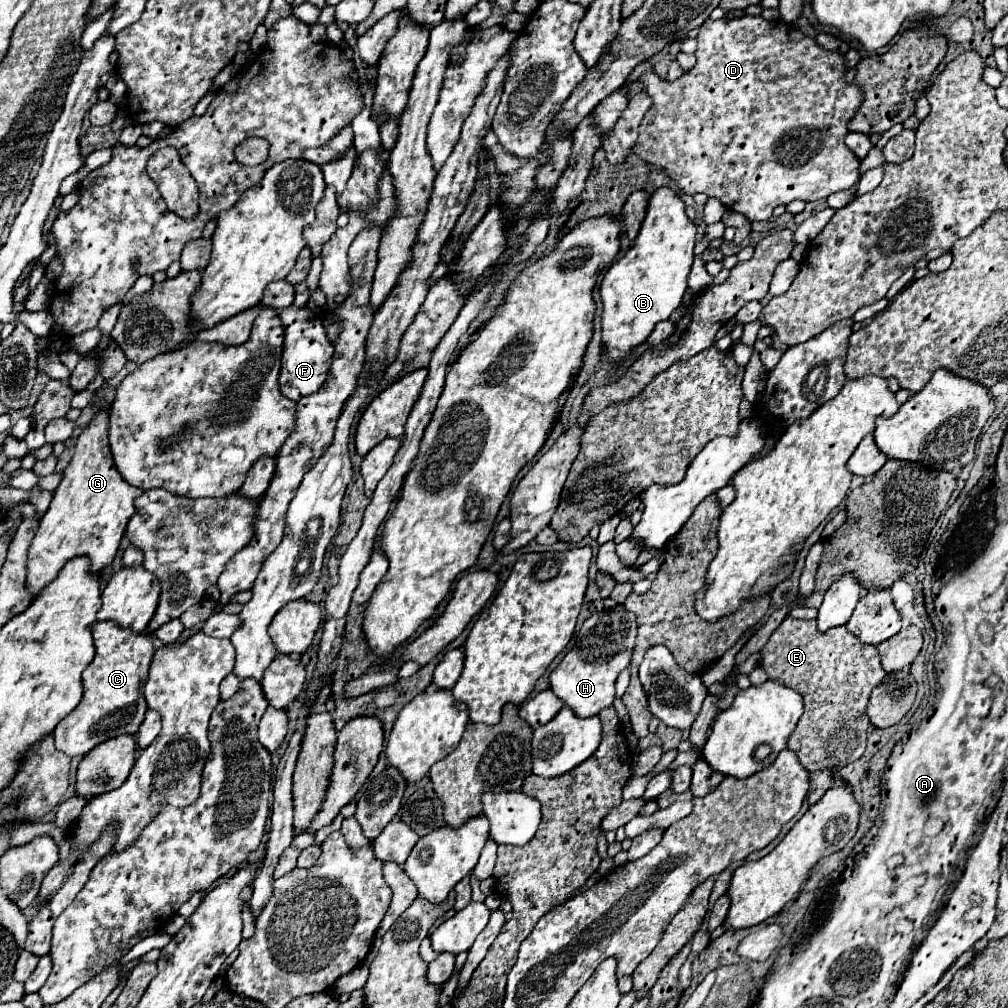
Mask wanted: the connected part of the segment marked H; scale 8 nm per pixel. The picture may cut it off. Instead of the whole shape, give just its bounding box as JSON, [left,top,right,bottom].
[551,605,637,717]

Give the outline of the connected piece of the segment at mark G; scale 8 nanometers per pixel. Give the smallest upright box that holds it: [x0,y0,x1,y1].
[27,409,143,599]

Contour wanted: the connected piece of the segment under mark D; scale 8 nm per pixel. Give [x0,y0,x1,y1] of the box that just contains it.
[633,15,863,221]

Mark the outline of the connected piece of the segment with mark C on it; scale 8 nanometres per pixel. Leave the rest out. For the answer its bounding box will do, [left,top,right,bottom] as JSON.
[53,621,155,757]

